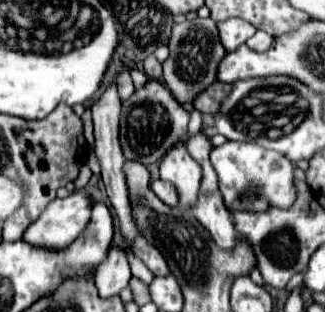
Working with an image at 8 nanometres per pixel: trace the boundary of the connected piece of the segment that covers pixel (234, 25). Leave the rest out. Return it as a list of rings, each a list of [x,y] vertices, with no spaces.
[[[230,18],[230,20],[218,22],[216,26],[218,26],[220,42],[224,44],[226,52],[236,50],[240,44],[244,44],[256,32],[256,28],[252,24],[248,24],[246,20],[240,20],[240,18]]]

